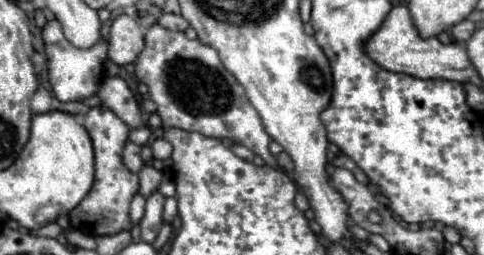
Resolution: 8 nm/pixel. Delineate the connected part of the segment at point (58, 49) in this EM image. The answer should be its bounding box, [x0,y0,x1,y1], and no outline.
[43,19,109,101]

